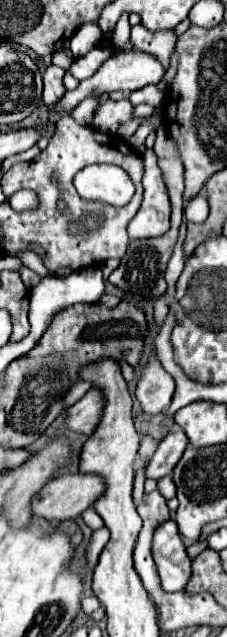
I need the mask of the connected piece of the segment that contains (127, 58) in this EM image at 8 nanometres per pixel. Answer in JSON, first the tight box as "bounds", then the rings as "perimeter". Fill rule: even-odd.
{"bounds":[54,50,166,110],"perimeter":[[[120,50],[120,52],[116,52],[114,56],[110,56],[110,58],[100,66],[100,70],[98,70],[92,78],[82,80],[82,82],[78,84],[78,88],[66,92],[64,98],[62,98],[62,102],[58,102],[58,106],[54,106],[54,110],[74,110],[76,104],[82,102],[82,100],[84,100],[88,94],[92,94],[92,92],[98,92],[98,94],[102,94],[102,92],[112,92],[112,90],[134,92],[134,90],[140,90],[140,88],[144,88],[144,86],[148,86],[148,84],[158,84],[160,78],[164,76],[164,70],[166,70],[166,68],[162,66],[162,62],[160,62],[156,56],[148,54],[148,52],[142,52],[142,50],[128,50],[128,52],[126,52],[126,50]]]}

